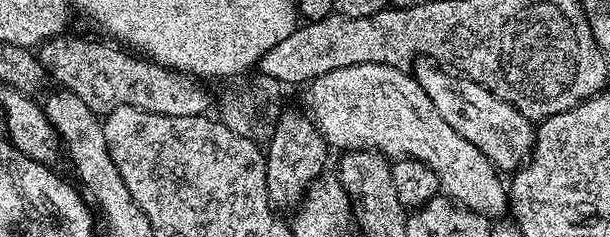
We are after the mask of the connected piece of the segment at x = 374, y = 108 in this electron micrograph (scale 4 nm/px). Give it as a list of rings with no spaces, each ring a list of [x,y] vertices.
[[[361,63],[353,67],[337,67],[337,71],[329,71],[320,77],[314,77],[302,90],[303,105],[324,141],[332,150],[346,151],[348,149],[375,149],[388,159],[412,157],[437,171],[439,188],[452,201],[471,209],[474,213],[481,213],[488,219],[499,219],[509,209],[509,189],[502,181],[491,160],[469,139],[457,135],[445,119],[433,107],[429,95],[415,82],[410,72],[394,69],[381,63]]]

